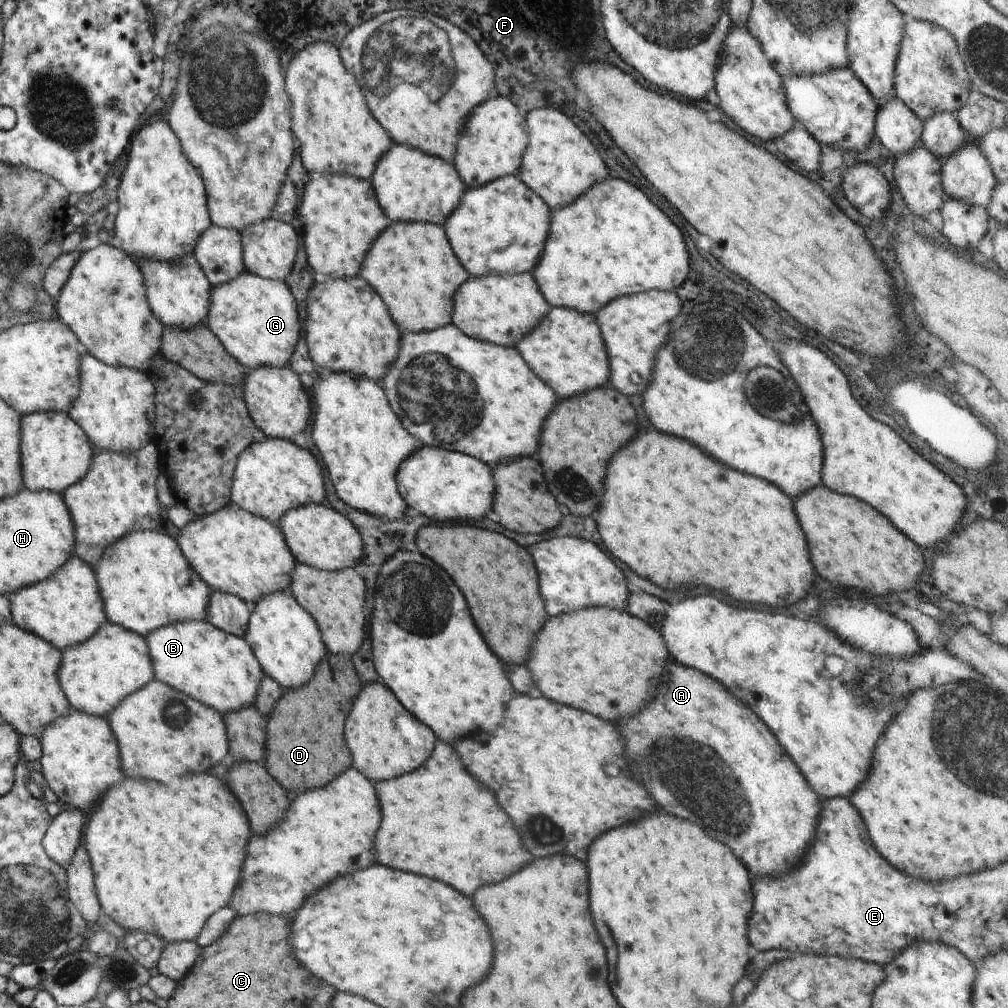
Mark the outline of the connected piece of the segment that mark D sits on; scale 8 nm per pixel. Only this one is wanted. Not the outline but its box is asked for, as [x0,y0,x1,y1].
[263,651,362,801]

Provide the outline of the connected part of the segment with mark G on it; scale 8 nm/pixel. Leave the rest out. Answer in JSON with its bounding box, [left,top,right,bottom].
[206,271,304,370]

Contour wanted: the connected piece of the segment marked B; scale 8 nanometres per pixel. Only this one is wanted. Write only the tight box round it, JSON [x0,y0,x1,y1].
[144,621,265,714]

